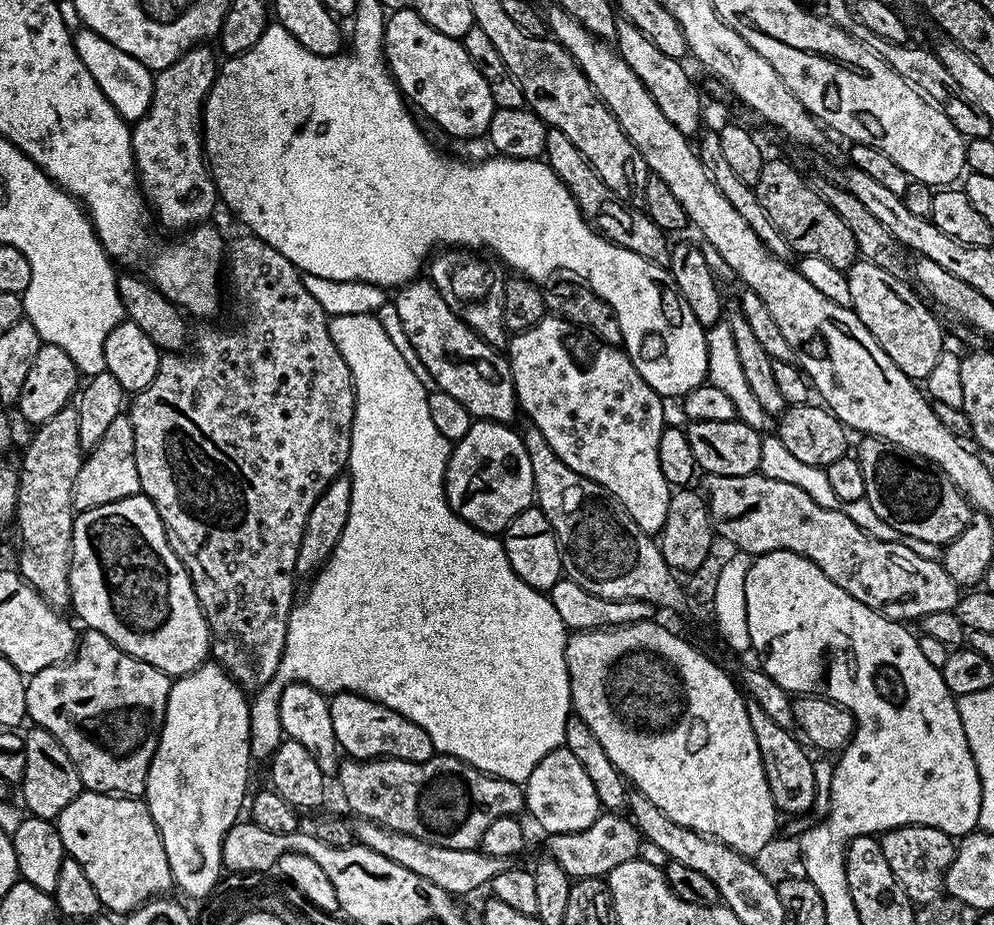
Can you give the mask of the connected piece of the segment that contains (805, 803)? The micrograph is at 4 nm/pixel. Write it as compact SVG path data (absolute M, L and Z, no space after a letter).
M749 699L747 706L750 726L758 741L758 754L762 758L762 770L766 774L766 786L770 786L774 806L781 813L788 812L789 817L808 814L816 800L816 768L808 757L809 749L789 729L778 726L778 722L774 722L774 718L758 706L758 702Z

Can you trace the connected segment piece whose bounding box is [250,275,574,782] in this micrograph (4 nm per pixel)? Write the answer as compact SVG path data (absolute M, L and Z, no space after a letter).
M304 276L304 285L306 290L310 290L310 294L314 294L314 298L318 298L318 306L322 306L322 310L329 314L335 312L344 312L341 316L333 315L328 322L330 330L330 338L334 338L334 346L338 346L338 354L342 354L342 358L346 362L346 366L350 366L350 374L352 375L352 385L356 391L356 413L354 414L354 422L352 423L352 445L350 446L350 454L348 455L347 475L352 481L352 501L350 502L350 518L346 518L346 530L342 530L342 538L338 542L338 546L328 557L324 567L311 577L312 585L308 588L308 593L304 597L297 599L292 605L292 613L288 615L288 629L286 630L286 642L284 643L284 653L278 662L278 670L276 676L269 682L265 688L261 688L255 693L250 700L250 750L252 751L253 761L267 761L272 753L276 751L276 747L280 745L282 733L280 731L280 719L278 718L278 701L284 689L285 684L308 684L312 688L316 688L325 694L335 694L338 692L353 692L359 696L370 698L374 702L378 702L382 706L386 706L390 710L394 710L398 714L402 714L402 718L410 718L410 722L414 722L418 726L422 726L422 730L426 730L426 734L430 734L430 742L433 749L437 753L453 756L462 762L466 762L470 766L474 766L479 772L485 772L487 776L497 776L503 780L514 780L517 782L526 782L530 778L530 774L534 770L534 766L538 766L538 762L542 762L542 758L546 758L546 754L550 754L556 748L561 747L564 743L564 735L566 734L566 722L569 716L573 715L572 707L572 691L570 690L570 674L566 666L566 646L570 635L569 629L565 628L562 618L558 618L558 610L554 610L551 599L541 589L532 588L526 582L522 582L522 578L518 578L518 574L514 574L514 566L510 566L510 558L506 558L506 550L504 549L503 539L499 535L491 532L483 532L474 526L470 526L461 516L448 504L448 499L444 493L444 475L448 469L448 454L450 451L450 441L442 438L442 434L438 434L438 429L434 426L434 421L430 418L430 406L428 405L429 389L424 388L425 381L422 379L421 373L414 367L413 361L406 355L405 349L392 341L390 333L384 329L384 324L376 316L371 316L368 312L376 312L384 304L385 289L379 288L377 284L367 284L366 282L358 282L357 280L331 280L330 278L318 278L317 276Z

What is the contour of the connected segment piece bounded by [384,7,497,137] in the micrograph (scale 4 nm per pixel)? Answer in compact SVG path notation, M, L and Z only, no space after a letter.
M403 8L384 21L384 59L400 91L442 131L452 136L483 137L487 133L497 106L486 78L478 74L478 66L470 62L470 54L460 40L438 34L415 8Z

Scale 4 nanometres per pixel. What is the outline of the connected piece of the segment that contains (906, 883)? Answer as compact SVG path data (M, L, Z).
M907 824L901 828L892 828L879 837L882 855L885 856L898 886L902 886L908 899L916 906L935 904L944 892L944 875L950 862L956 856L957 841L934 826Z

